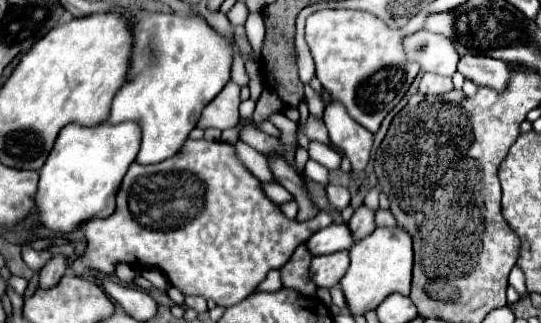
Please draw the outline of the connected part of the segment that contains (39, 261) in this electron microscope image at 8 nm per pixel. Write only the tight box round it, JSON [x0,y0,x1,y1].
[22,247,50,271]

